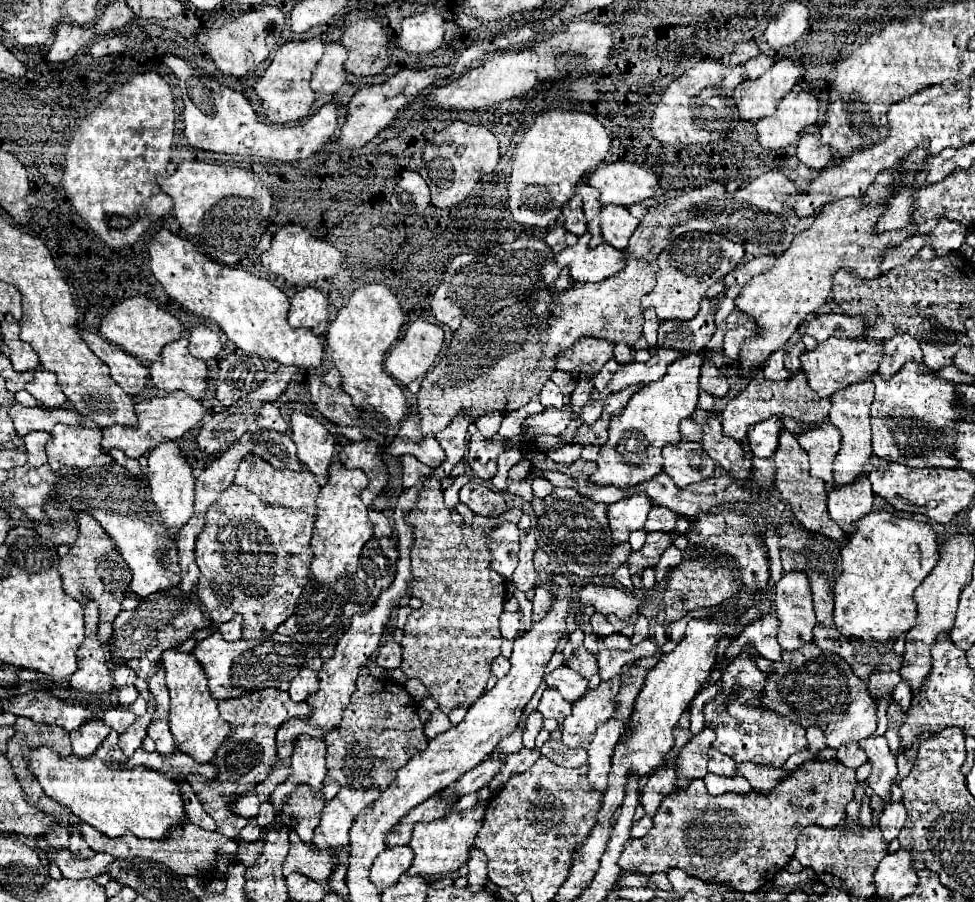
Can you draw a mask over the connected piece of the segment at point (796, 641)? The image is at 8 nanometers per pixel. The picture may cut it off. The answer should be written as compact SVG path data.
M804 572L784 574L774 588L774 606L780 620L778 644L782 650L798 650L814 642L814 608L810 582Z

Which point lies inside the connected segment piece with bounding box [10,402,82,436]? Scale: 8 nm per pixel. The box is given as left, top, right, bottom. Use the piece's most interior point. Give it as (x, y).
(26, 420)

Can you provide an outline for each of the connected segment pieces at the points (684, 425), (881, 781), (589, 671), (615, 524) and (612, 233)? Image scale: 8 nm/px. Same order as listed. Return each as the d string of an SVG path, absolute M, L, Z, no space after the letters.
M686 418L680 422L680 432L686 440L694 440L694 442L702 440L702 424L694 422L692 418Z
M870 736L866 740L860 740L858 744L868 754L868 760L872 762L872 774L866 780L866 784L882 800L888 800L892 782L896 780L898 772L896 772L896 758L892 756L892 752L888 748L886 736Z
M576 648L574 654L572 654L572 658L568 660L568 666L574 668L584 678L590 678L592 674L598 672L598 662L596 662L594 654L588 652L586 648Z
M642 494L628 496L626 500L610 504L606 514L608 514L614 544L628 542L630 532L644 526L650 508L652 508L650 500L646 500L646 496L642 496Z
M614 204L602 208L600 222L602 222L600 228L604 240L618 250L628 248L628 240L636 230L636 226L640 224L640 220L636 220L626 206L614 206Z

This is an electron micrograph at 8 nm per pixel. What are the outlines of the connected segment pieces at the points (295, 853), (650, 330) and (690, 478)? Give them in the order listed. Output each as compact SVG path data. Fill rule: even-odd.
M292 830L290 832L290 854L284 860L284 876L290 876L292 872L302 872L312 880L318 880L320 884L326 882L326 876L330 876L334 868L334 852L324 850L324 852L312 852L300 836Z
M646 310L644 312L644 338L648 342L648 346L652 348L656 344L656 330L660 326L660 320L656 318L654 310Z
M668 444L662 450L664 456L664 472L678 484L678 488L686 488L694 482L706 480L714 476L716 462L708 456L704 448L688 450L684 444Z

